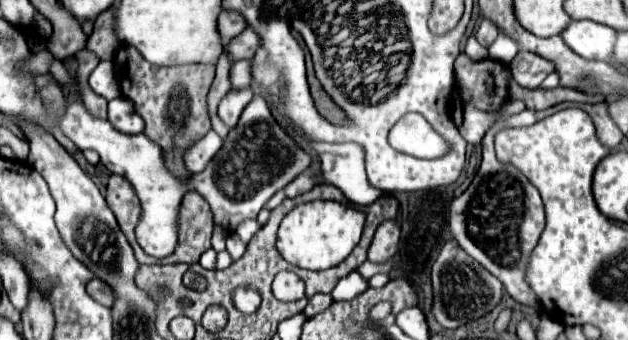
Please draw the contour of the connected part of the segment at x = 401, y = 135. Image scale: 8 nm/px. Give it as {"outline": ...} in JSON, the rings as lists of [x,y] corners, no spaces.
{"outline":[[[406,114],[390,130],[388,142],[398,152],[414,158],[440,158],[448,154],[450,144],[420,114]]]}

